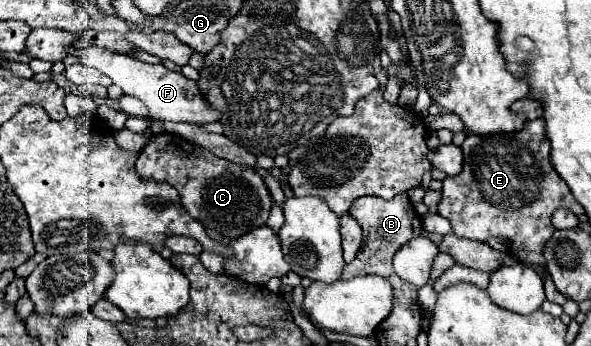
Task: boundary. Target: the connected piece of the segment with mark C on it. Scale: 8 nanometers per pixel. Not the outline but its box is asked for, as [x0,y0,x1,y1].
[137,133,271,239]

